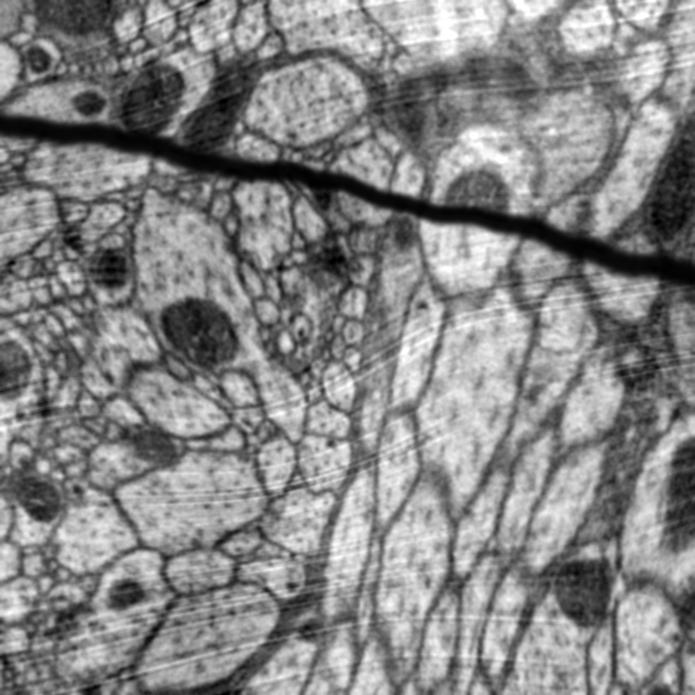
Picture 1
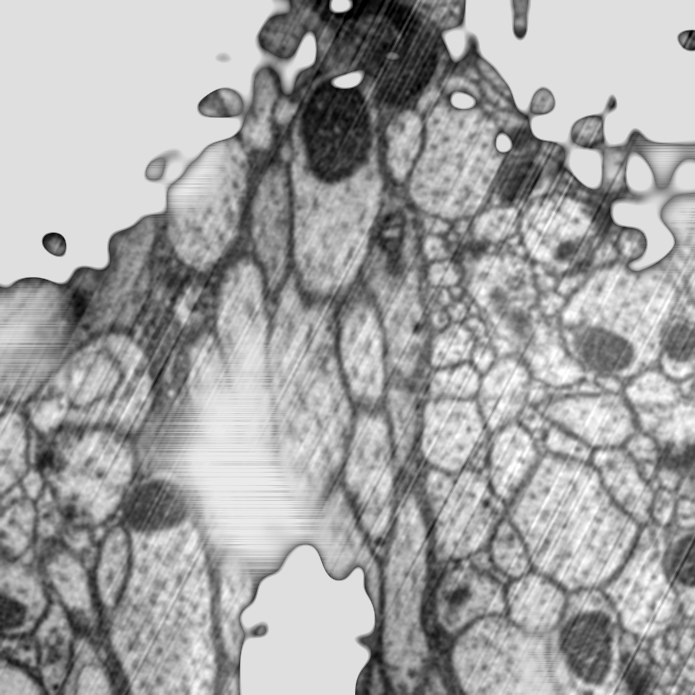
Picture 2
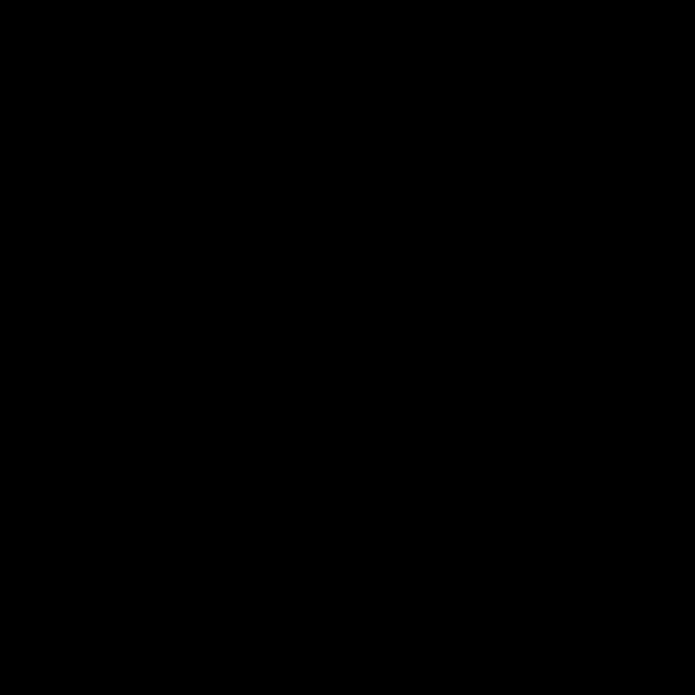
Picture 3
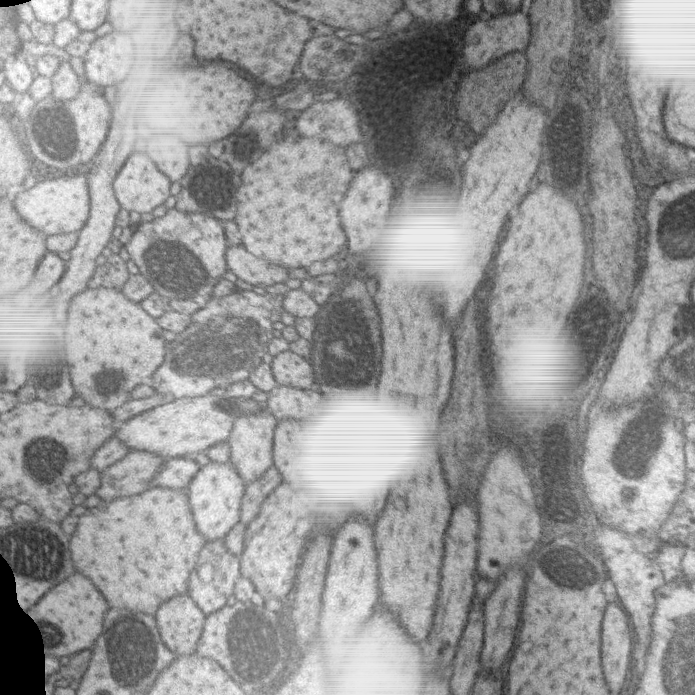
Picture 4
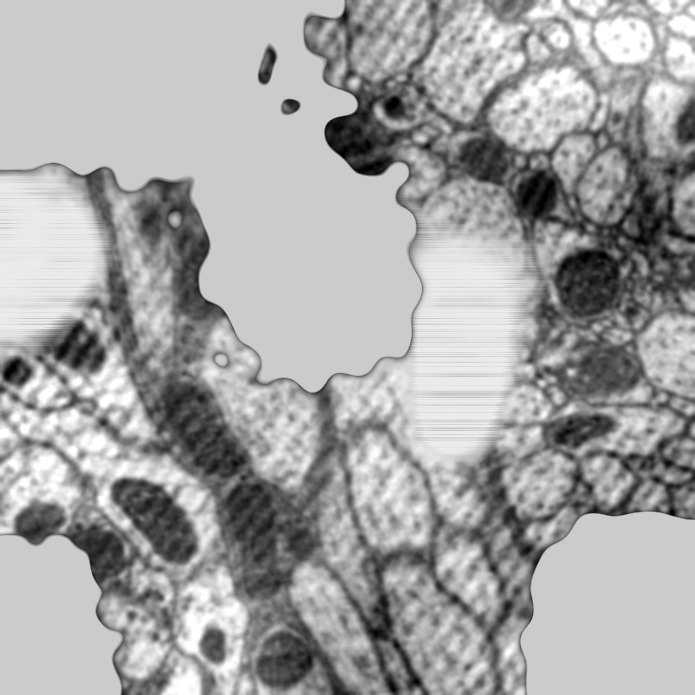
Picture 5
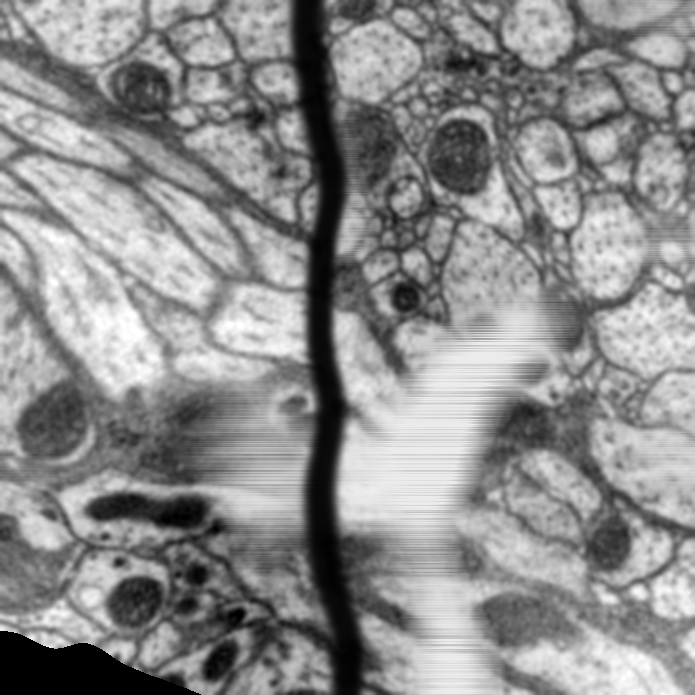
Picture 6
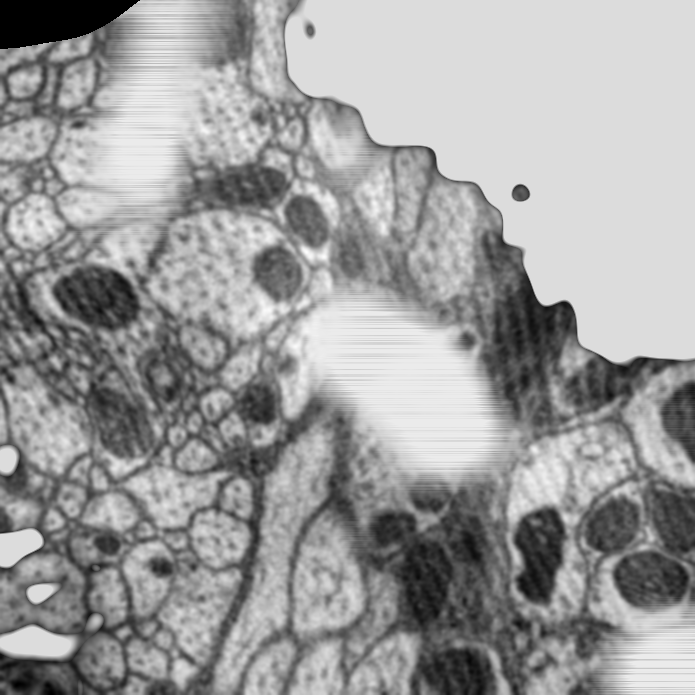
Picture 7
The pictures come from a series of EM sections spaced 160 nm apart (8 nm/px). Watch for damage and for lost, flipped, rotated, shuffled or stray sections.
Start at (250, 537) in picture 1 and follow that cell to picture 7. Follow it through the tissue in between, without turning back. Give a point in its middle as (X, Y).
(144, 659)

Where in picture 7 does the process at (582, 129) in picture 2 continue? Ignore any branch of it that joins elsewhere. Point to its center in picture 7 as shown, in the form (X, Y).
(84, 207)

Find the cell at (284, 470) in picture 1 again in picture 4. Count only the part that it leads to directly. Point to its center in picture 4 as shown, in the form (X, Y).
(215, 493)

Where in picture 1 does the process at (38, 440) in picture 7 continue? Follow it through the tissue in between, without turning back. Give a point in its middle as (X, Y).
(194, 297)

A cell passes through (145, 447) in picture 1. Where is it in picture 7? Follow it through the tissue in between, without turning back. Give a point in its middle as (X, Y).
(115, 513)

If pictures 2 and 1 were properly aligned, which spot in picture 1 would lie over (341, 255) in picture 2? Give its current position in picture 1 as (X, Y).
(440, 295)

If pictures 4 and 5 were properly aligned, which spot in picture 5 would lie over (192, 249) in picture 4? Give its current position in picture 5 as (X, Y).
(564, 264)

